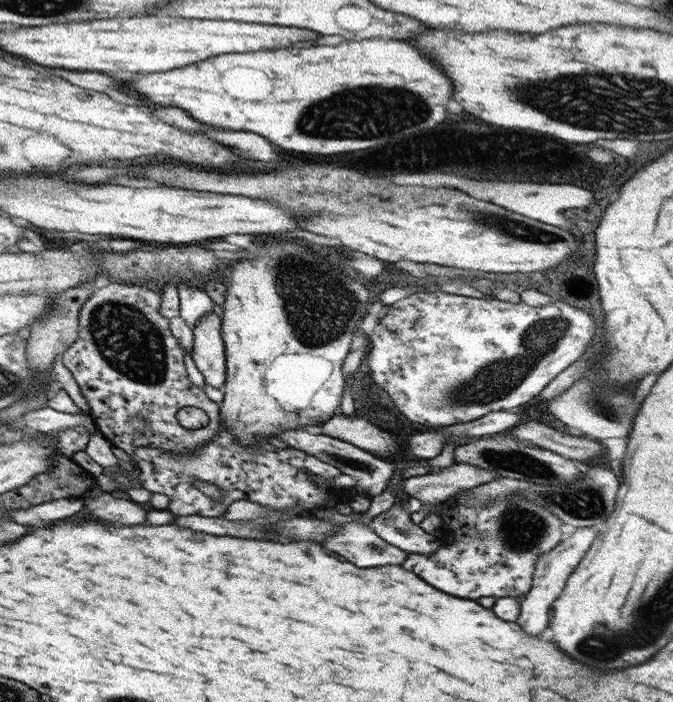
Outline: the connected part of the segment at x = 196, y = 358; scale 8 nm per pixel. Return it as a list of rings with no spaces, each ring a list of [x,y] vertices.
[[[214,313],[206,314],[193,328],[191,359],[204,384],[218,389],[225,382],[224,344],[221,321]]]

